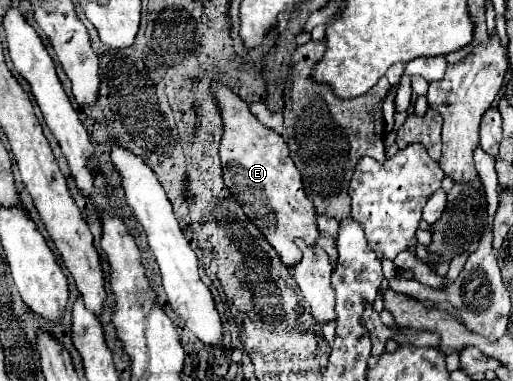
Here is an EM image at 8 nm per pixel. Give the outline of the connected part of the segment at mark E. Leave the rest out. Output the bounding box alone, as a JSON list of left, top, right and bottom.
[211,83,319,267]

